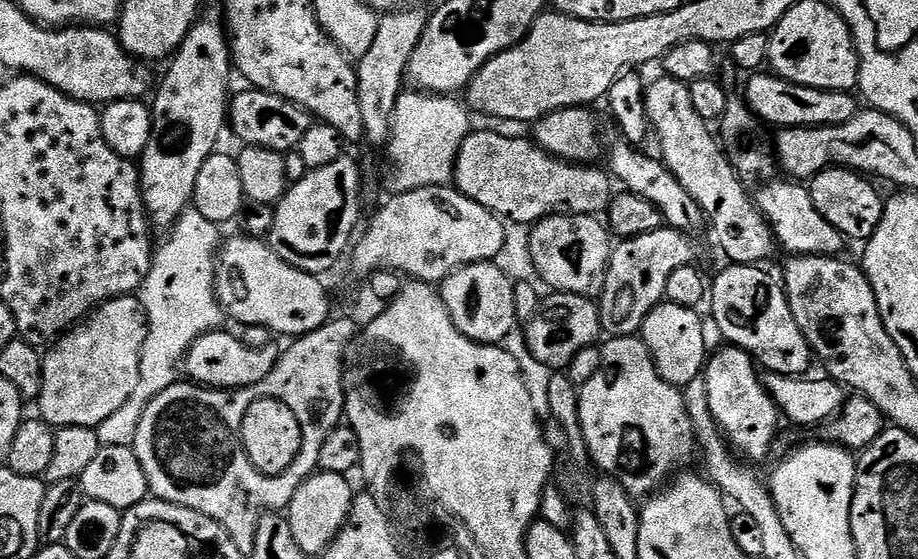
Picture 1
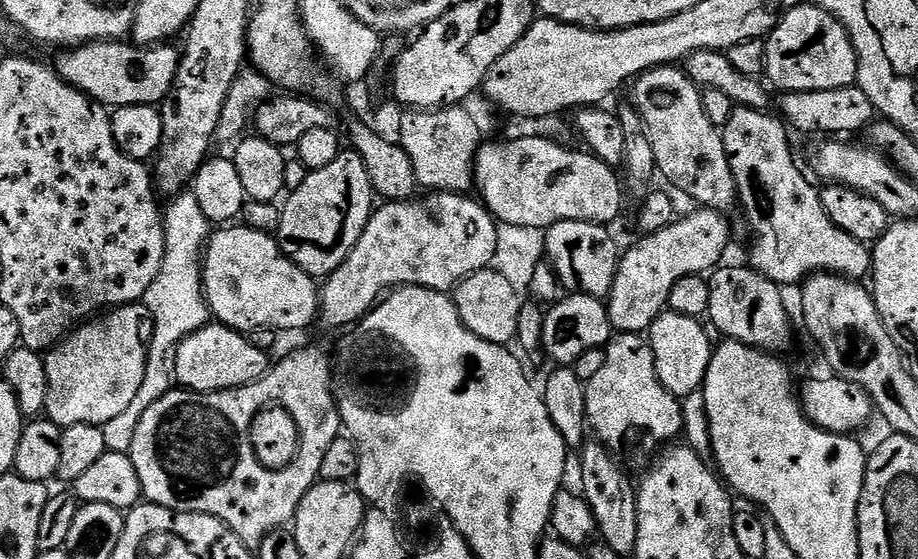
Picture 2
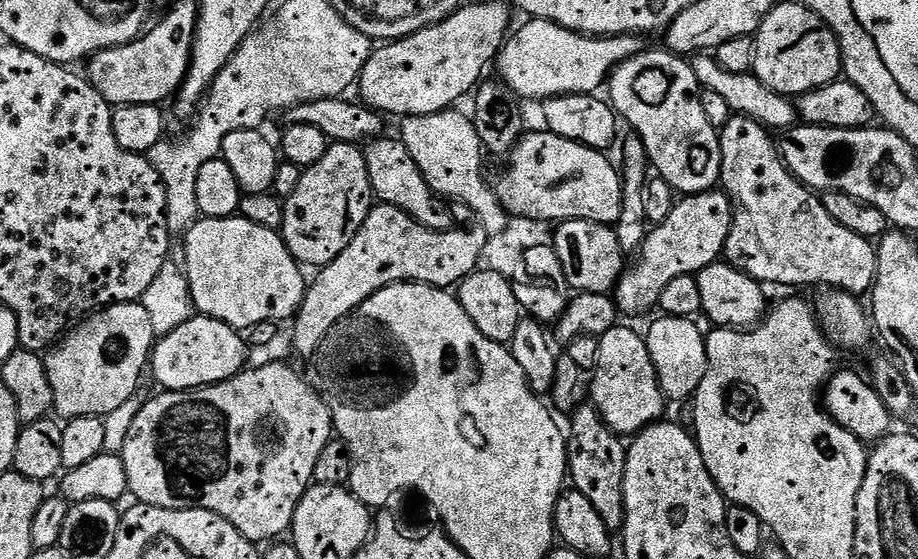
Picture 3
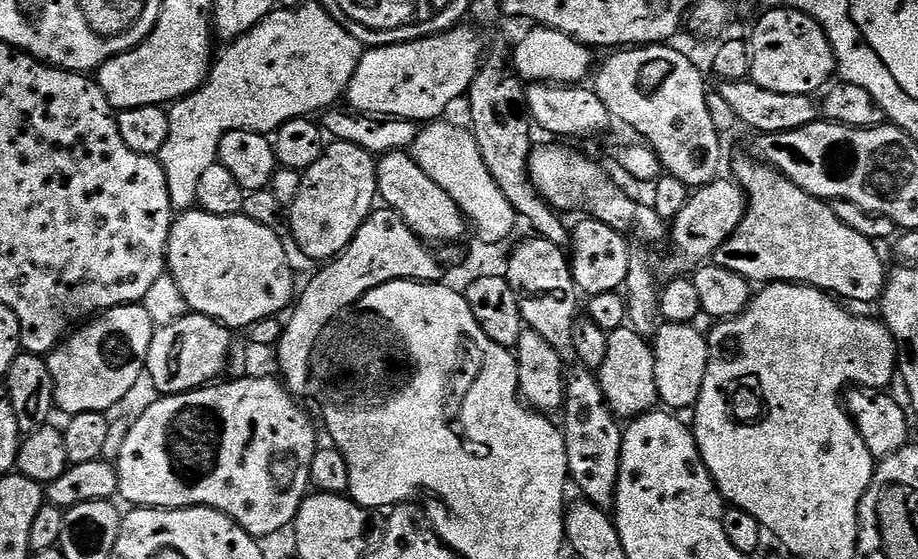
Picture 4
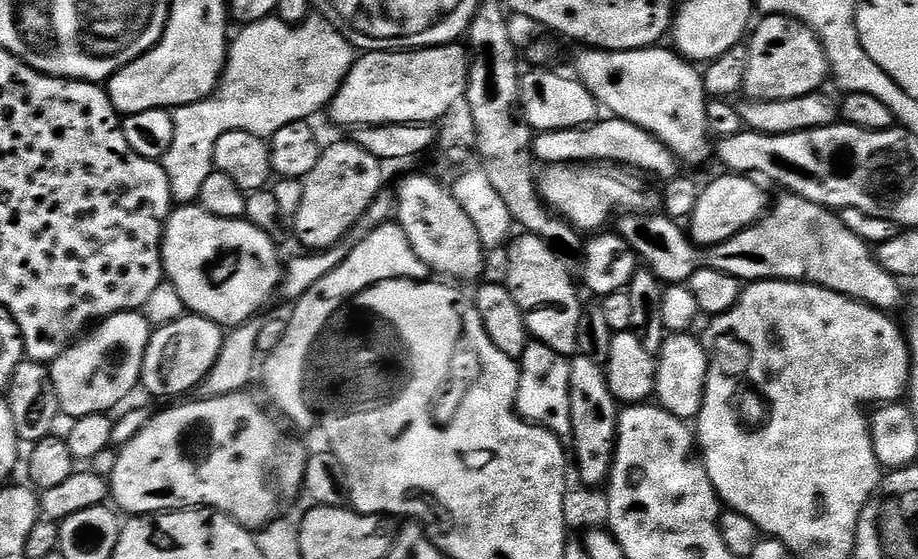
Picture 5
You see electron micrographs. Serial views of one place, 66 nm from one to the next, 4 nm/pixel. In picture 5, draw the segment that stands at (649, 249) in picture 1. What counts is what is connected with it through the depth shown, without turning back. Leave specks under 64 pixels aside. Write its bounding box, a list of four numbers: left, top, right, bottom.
[686,174,770,248]

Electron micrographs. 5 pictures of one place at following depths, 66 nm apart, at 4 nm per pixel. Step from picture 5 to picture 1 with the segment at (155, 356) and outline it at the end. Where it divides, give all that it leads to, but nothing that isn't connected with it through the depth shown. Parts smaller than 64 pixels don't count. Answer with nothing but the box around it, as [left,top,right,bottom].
[182,331,281,388]

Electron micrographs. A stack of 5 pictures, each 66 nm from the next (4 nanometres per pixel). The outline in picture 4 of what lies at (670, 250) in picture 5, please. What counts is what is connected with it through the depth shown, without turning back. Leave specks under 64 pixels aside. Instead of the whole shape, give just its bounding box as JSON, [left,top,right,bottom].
[528,142,886,305]

